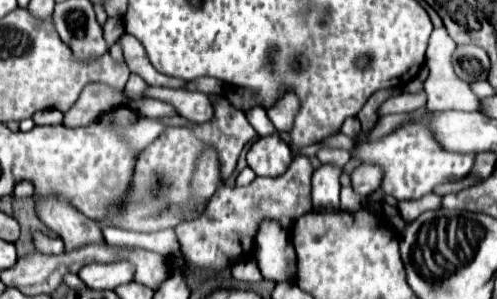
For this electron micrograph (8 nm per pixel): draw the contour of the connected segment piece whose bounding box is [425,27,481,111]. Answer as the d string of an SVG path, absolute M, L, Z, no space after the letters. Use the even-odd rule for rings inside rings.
M445 27L433 29L431 41L427 47L425 55L425 65L431 69L429 79L425 81L425 91L427 91L427 109L429 111L481 111L481 99L471 91L469 83L463 83L455 71L453 71L453 51L455 51L455 41L449 37Z

